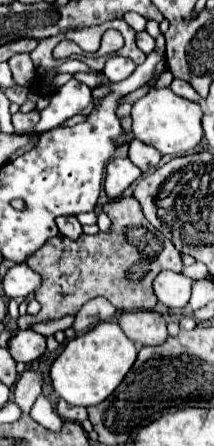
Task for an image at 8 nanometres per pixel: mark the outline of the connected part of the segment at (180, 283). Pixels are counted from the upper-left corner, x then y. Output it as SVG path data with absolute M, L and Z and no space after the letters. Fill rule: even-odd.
M161 272L153 280L153 292L157 300L167 308L183 308L191 298L193 280L177 272Z

